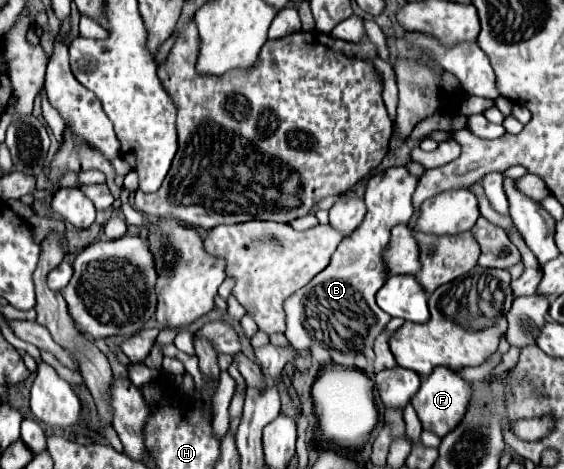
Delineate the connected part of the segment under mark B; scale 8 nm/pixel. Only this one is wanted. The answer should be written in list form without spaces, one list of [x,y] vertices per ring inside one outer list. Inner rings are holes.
[[[405,166],[387,168],[385,172],[377,172],[369,178],[365,186],[367,214],[359,230],[343,238],[331,258],[331,264],[285,302],[285,336],[297,350],[307,350],[313,342],[309,324],[331,324],[331,334],[335,334],[337,348],[345,348],[347,342],[353,340],[353,346],[349,344],[349,348],[353,348],[353,358],[359,354],[363,354],[365,358],[373,358],[373,342],[391,320],[391,316],[375,304],[375,294],[387,278],[381,252],[389,244],[391,228],[397,224],[405,224],[405,220],[413,216],[411,196],[415,188],[417,176],[409,174]]]

